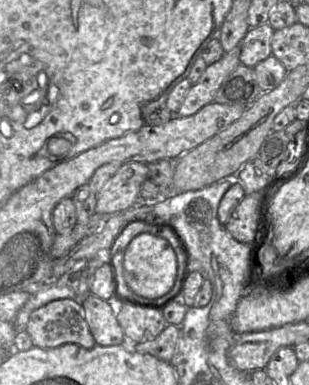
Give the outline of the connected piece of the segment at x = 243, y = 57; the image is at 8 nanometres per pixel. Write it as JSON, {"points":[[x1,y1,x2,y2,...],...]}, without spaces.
{"points":[[268,23,250,28,240,44,240,63,253,68,272,55,273,34,274,29]]}

